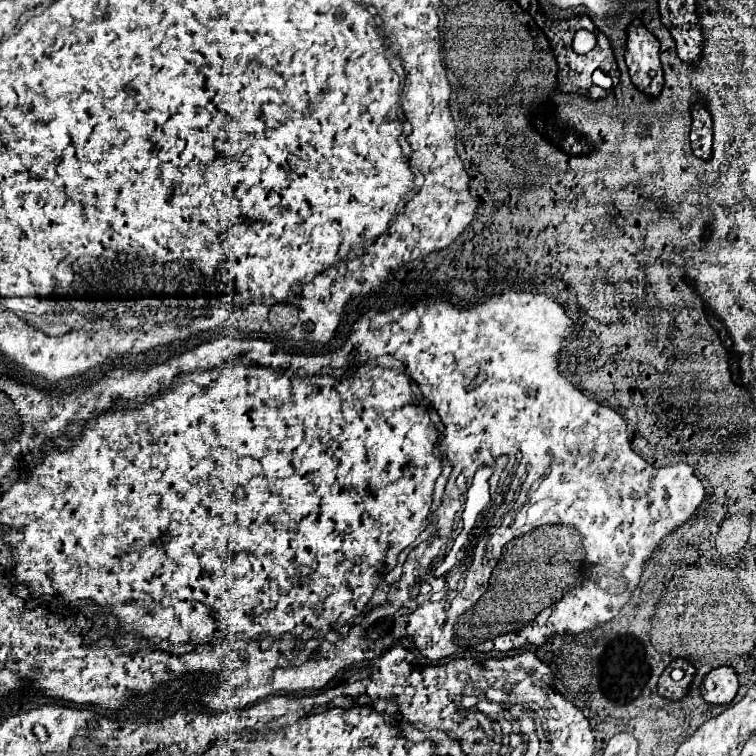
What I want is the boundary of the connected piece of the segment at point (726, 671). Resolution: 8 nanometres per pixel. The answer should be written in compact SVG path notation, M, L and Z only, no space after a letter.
M718 667L704 677L702 697L706 703L728 705L738 693L738 675L730 667Z

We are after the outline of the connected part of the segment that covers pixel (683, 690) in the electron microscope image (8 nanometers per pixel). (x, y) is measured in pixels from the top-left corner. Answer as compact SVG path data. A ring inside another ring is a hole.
M674 659L674 661L666 667L666 671L662 673L662 677L660 677L660 681L658 681L658 693L660 693L664 699L678 701L678 699L682 699L684 695L688 695L690 685L692 685L692 681L694 681L694 675L696 675L696 669L694 669L692 663L688 663L686 659ZM676 667L680 667L680 669L686 671L686 677L684 677L682 681L672 681L672 679L670 679L670 671L676 669Z

